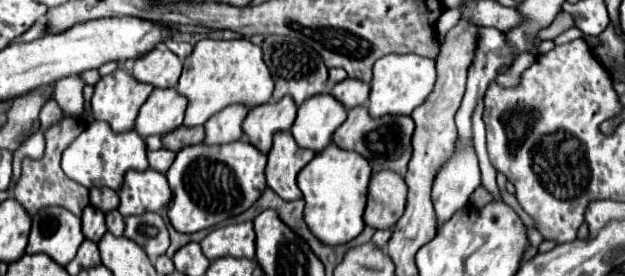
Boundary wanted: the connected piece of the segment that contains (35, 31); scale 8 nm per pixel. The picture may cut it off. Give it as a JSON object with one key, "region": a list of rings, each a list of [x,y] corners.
{"region":[[[45,16],[40,18],[28,31],[18,37],[17,42],[30,42],[34,39],[40,38],[46,33]]]}

